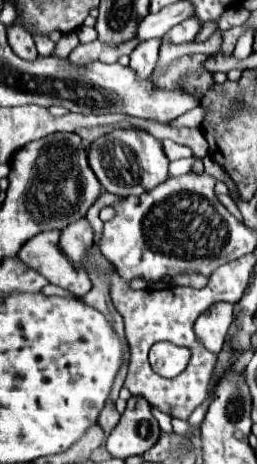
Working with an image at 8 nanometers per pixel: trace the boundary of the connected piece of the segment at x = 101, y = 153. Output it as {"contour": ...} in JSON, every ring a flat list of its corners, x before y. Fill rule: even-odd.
{"contour":[[113,130,89,146,89,166,105,192,117,196,141,196,143,188,153,190,169,176,169,160,163,154,161,142,145,130]]}

